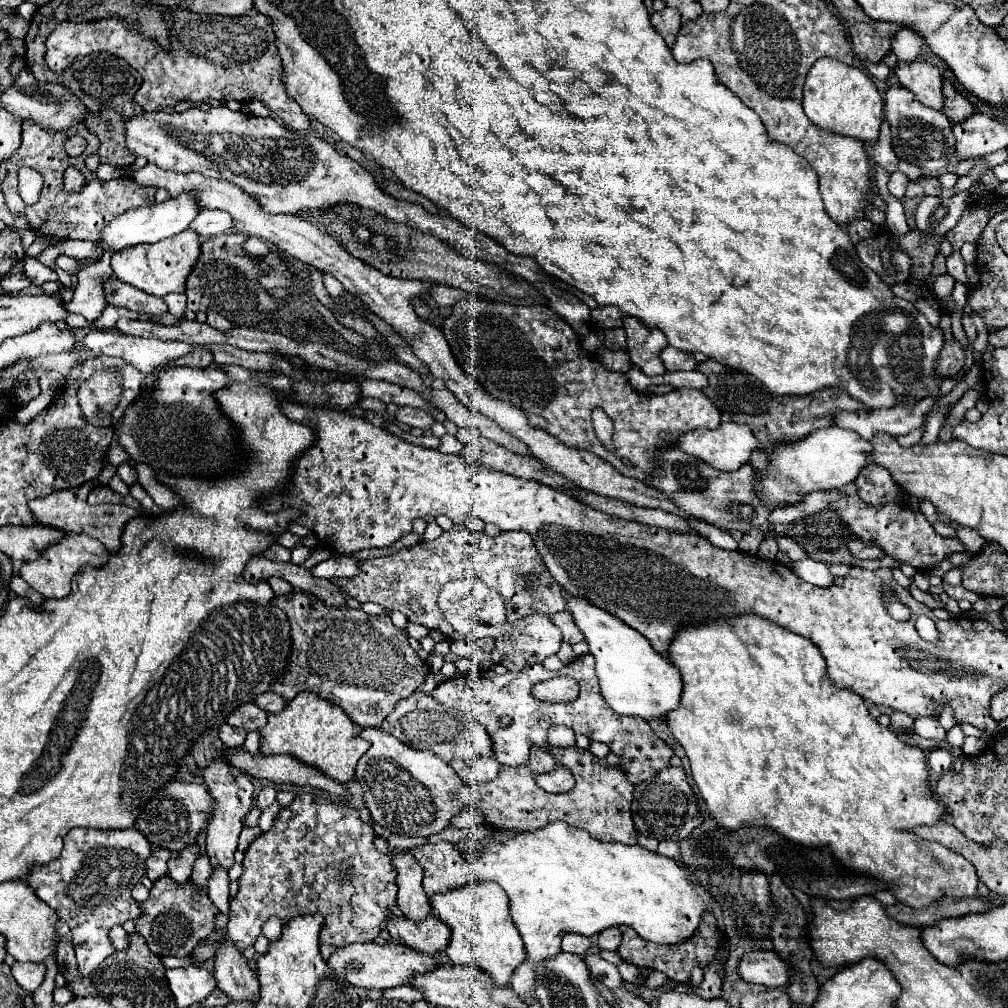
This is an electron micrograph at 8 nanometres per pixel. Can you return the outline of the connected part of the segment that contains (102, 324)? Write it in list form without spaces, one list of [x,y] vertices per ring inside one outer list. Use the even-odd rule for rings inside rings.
[[[106,306],[106,308],[104,308],[104,312],[102,312],[102,318],[100,318],[100,320],[96,320],[94,328],[100,328],[100,330],[110,330],[110,328],[114,328],[116,320],[122,317],[128,318],[130,320],[138,320],[139,314],[134,311],[124,310],[124,308]]]

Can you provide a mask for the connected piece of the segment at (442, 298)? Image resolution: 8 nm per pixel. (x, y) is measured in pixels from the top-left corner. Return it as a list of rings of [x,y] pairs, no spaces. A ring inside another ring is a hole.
[[[438,284],[438,286],[430,288],[430,296],[434,298],[434,302],[438,306],[452,306],[456,300],[462,300],[462,290]]]

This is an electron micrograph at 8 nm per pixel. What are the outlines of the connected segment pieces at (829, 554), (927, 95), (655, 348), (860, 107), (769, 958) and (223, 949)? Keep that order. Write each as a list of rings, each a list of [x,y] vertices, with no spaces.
[[[824,508],[824,510],[820,510],[812,516],[806,516],[798,522],[790,522],[790,524],[782,526],[782,530],[786,530],[786,534],[790,538],[800,542],[806,548],[808,556],[814,558],[814,560],[820,560],[820,562],[826,562],[826,564],[852,564],[852,566],[860,566],[860,568],[870,568],[870,564],[874,564],[874,560],[860,560],[860,558],[854,558],[850,554],[848,542],[854,538],[854,534],[846,526],[846,522],[840,520],[836,510],[832,510],[832,508]]]
[[[898,60],[894,66],[894,76],[904,88],[914,92],[922,104],[942,110],[942,74],[934,64],[924,60]]]
[[[624,316],[624,330],[628,336],[628,354],[632,364],[648,376],[664,374],[666,368],[660,360],[660,352],[668,346],[664,334],[656,328],[648,328],[642,320],[632,316]]]
[[[820,58],[810,68],[804,84],[804,114],[822,130],[874,142],[884,114],[884,100],[874,82],[854,66],[846,66],[834,58]]]
[[[772,950],[746,952],[740,960],[738,974],[746,982],[762,984],[762,986],[770,986],[770,988],[788,986],[788,982],[790,982],[788,964]]]
[[[224,940],[214,954],[214,976],[218,988],[232,996],[232,1000],[252,1000],[258,996],[258,978],[252,972],[248,960],[240,950],[236,950],[230,940]]]

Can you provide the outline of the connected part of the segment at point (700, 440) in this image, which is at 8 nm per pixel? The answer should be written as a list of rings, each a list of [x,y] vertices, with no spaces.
[[[722,422],[720,428],[716,428],[716,430],[686,432],[684,436],[680,436],[678,448],[692,454],[692,456],[698,456],[700,460],[710,464],[712,468],[724,470],[724,472],[738,470],[742,464],[746,464],[750,460],[750,454],[754,450],[764,450],[764,446],[756,440],[752,430],[746,424],[736,424],[736,422]]]

